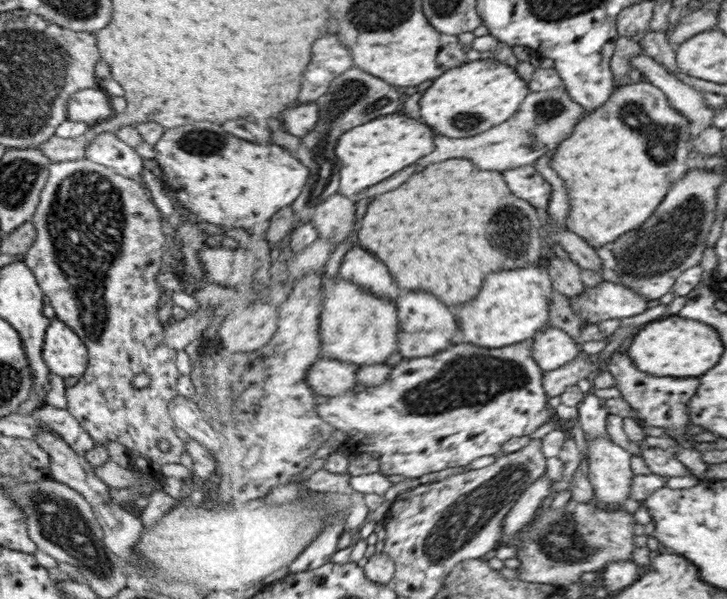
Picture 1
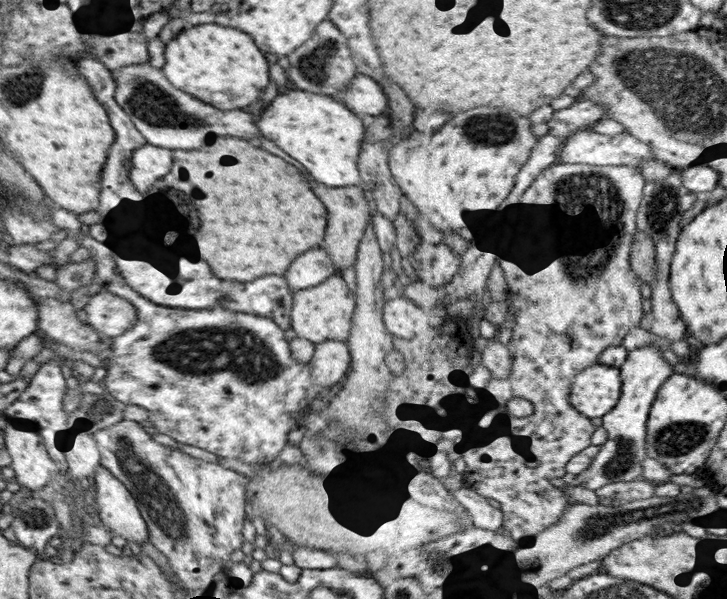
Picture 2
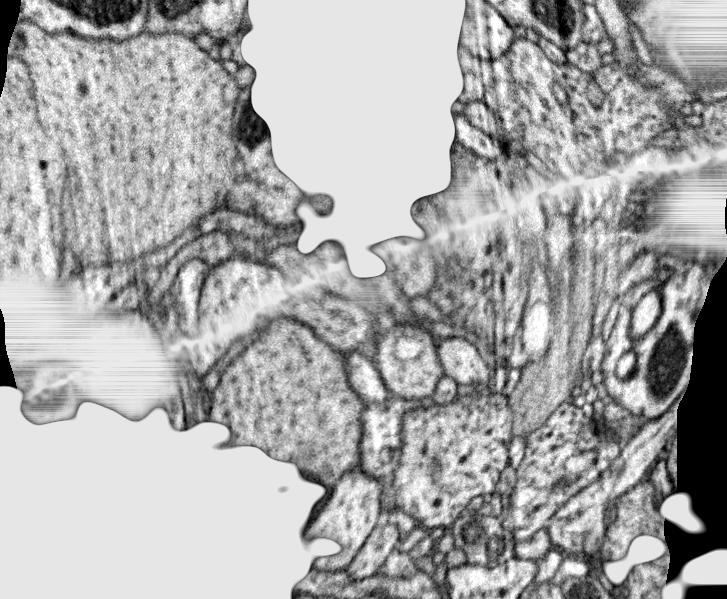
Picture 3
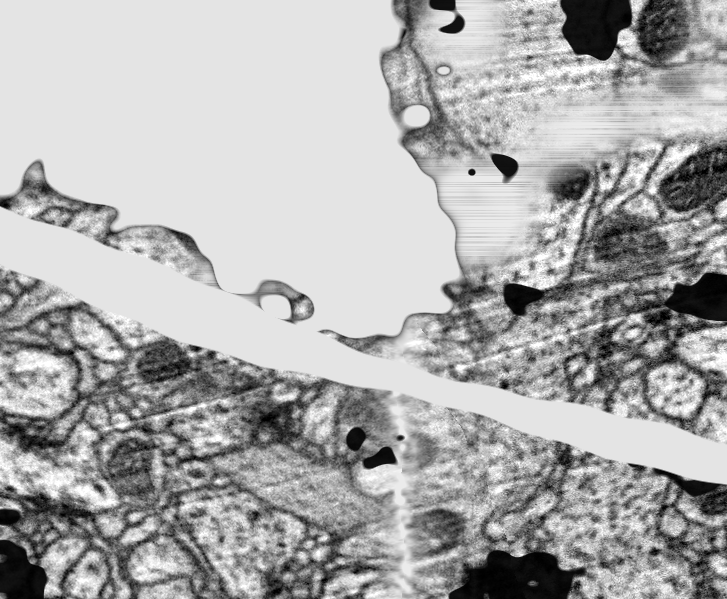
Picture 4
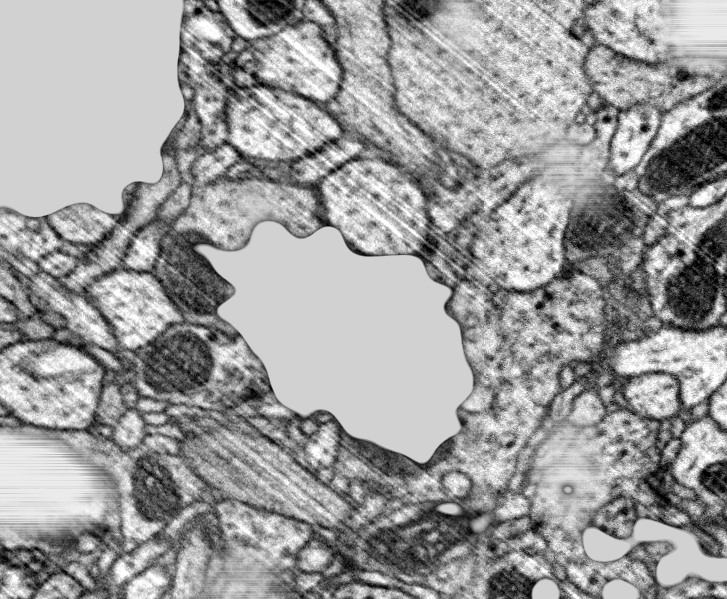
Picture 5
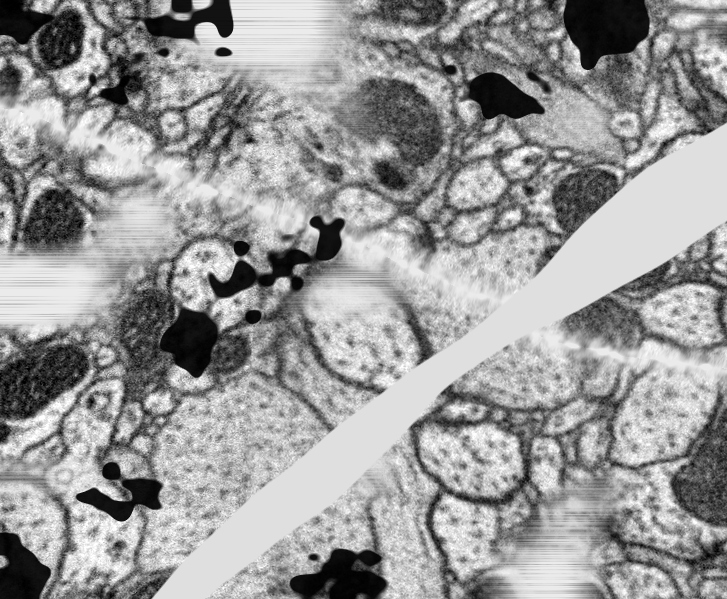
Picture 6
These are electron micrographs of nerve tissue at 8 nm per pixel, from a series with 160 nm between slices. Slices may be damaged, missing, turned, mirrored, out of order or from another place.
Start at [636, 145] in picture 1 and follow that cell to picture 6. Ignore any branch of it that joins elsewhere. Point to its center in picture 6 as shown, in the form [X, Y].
[666, 410]

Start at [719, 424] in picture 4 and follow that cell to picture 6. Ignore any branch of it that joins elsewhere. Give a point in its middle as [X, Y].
[68, 47]

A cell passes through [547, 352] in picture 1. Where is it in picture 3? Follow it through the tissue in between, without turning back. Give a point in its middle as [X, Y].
[370, 560]

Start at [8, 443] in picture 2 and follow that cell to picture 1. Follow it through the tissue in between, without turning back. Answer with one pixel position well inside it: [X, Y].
[611, 463]

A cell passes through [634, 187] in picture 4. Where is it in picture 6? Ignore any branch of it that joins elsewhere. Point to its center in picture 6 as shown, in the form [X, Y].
[104, 531]

